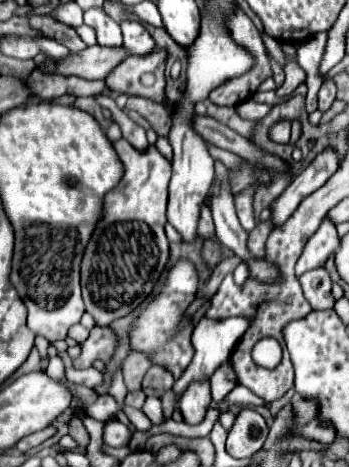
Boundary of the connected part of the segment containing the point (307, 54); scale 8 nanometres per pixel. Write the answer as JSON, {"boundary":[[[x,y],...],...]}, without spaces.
{"boundary":[[[317,33],[299,45],[296,57],[297,63],[306,73],[308,114],[318,109],[318,91],[323,83],[323,78],[319,77],[319,61],[323,57],[325,45],[327,45],[327,33]]]}

